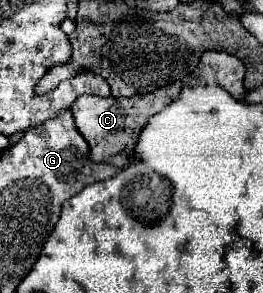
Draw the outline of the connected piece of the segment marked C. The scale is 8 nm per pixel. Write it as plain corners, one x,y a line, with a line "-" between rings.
179,81
165,85
157,89
155,93
145,95
133,95
133,97
95,97
95,95
81,95
71,111
75,117
75,125
79,133
85,137
91,149
91,159
95,163
109,163
117,169
125,167
127,155
131,155
133,145
139,137
139,131
145,127
145,123
159,113
163,107
167,107
177,95
179,95

